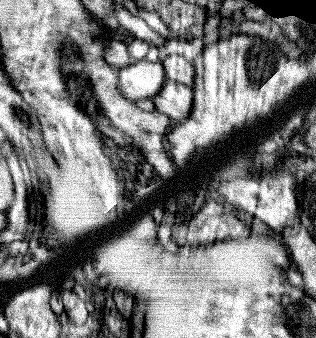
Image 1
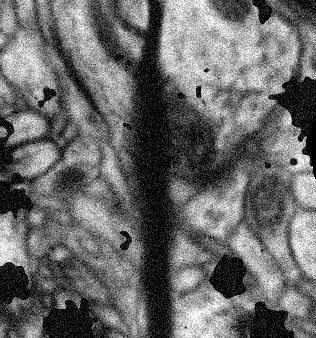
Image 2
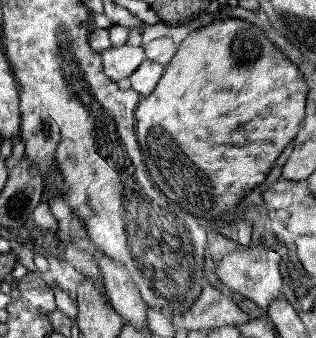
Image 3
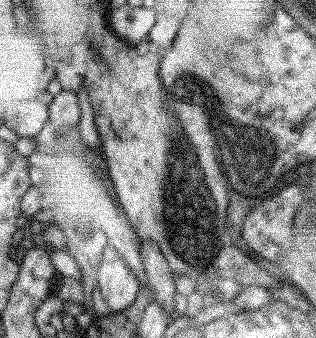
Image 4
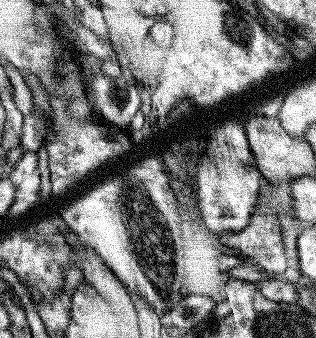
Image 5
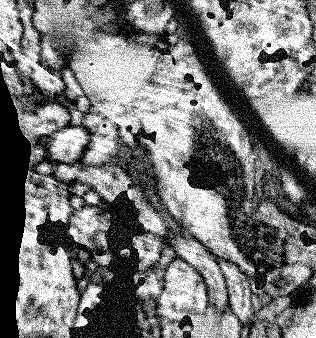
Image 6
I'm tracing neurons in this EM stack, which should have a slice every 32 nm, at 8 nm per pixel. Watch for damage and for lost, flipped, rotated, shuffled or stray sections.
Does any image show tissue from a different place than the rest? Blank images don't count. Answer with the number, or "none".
none

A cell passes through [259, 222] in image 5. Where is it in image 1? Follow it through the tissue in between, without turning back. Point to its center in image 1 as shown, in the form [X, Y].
[315, 269]

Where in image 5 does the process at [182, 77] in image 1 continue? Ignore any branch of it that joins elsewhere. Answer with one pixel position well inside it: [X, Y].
[163, 30]

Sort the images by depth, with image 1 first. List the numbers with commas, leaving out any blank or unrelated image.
1, 3, 2, 4, 6, 5

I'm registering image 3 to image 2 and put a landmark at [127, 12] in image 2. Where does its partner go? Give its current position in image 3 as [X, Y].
[99, 61]

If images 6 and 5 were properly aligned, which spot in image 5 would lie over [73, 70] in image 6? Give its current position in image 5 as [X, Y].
[47, 153]

